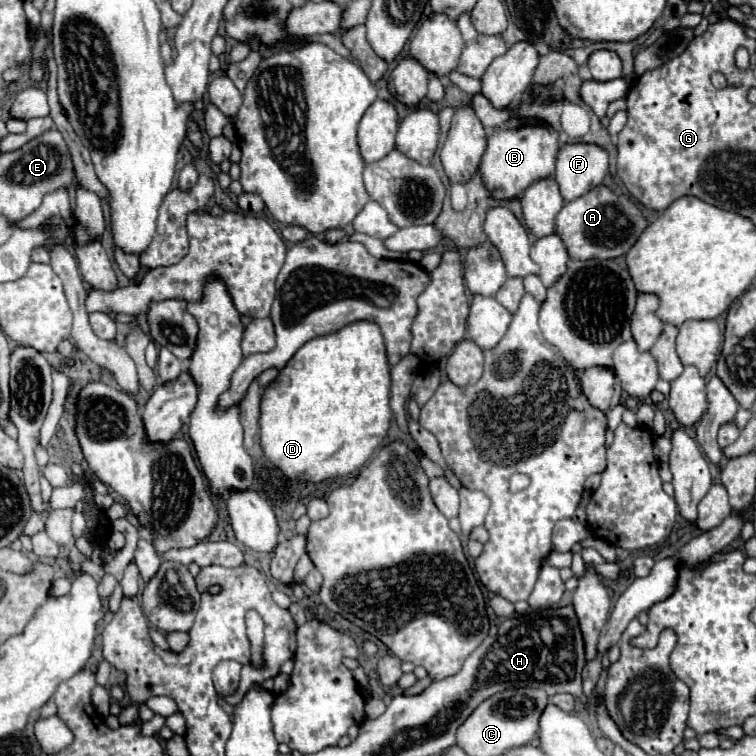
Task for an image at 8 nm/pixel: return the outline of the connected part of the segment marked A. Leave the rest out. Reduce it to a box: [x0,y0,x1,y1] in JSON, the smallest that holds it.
[556,186,648,260]

